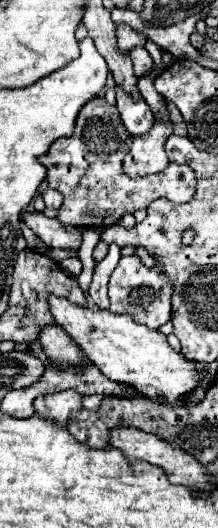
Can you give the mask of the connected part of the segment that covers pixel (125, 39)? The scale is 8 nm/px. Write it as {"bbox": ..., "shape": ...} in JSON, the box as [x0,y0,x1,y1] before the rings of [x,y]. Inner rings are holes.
{"bbox":[116,22,148,54],"shape":[[[124,22],[116,24],[116,44],[122,54],[128,54],[134,46],[144,46],[146,42],[148,42],[148,38],[142,32],[136,32],[134,28],[130,28]]]}

